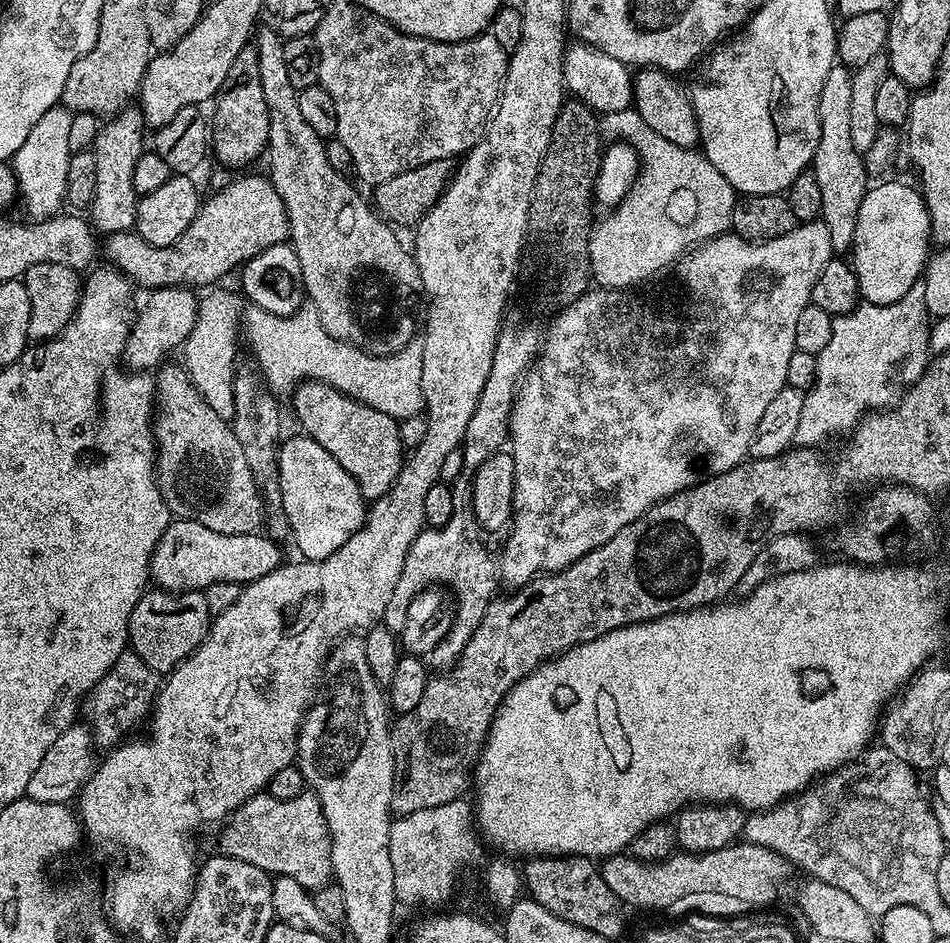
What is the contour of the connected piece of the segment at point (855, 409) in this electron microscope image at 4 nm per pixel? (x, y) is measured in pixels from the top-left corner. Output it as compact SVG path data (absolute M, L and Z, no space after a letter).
M923 279L897 302L872 305L863 301L852 312L833 317L832 337L817 355L816 382L805 395L795 443L818 446L836 434L855 429L868 412L891 407L930 362L931 325Z

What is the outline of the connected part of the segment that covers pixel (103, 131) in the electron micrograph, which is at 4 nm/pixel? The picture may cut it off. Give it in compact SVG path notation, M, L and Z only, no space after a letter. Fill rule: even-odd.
M136 106L124 108L115 118L103 121L100 125L98 138L90 149L94 154L98 173L98 187L90 209L90 223L97 233L127 232L136 227L138 197L134 190L134 165L146 151L144 132L146 133L144 114Z

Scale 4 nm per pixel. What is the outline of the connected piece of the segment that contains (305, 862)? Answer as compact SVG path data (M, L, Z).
M305 790L293 800L252 796L221 828L224 829L216 840L219 855L258 866L273 877L294 878L298 886L309 890L323 888L333 879L332 836L328 832L324 807L311 790Z

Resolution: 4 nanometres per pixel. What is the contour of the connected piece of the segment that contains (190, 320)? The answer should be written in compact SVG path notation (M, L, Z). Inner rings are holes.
M188 286L178 288L158 288L147 293L148 301L144 309L135 313L128 341L124 347L123 367L132 374L148 374L159 369L169 359L172 351L187 342L194 328L198 296ZM153 368L153 370L151 369Z

